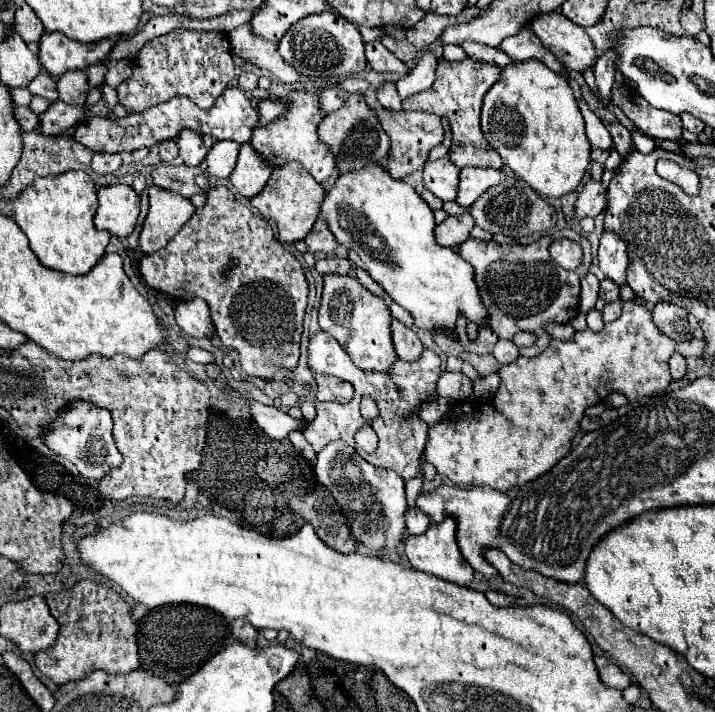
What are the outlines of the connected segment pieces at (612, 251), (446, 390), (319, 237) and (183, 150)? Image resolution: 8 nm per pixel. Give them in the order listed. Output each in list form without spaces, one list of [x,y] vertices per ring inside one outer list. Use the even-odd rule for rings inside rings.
[[[605,231],[601,235],[601,245],[599,245],[599,269],[605,273],[605,277],[609,277],[621,287],[627,283],[625,279],[627,265],[629,257],[625,243],[621,243],[621,239],[615,233]]]
[[[443,373],[437,383],[437,397],[453,399],[453,401],[468,401],[474,399],[473,383],[463,373]]]
[[[321,217],[315,221],[311,233],[305,237],[305,243],[311,253],[327,253],[327,255],[339,247],[335,235],[329,231],[325,219],[321,219]]]
[[[181,131],[181,135],[177,137],[177,147],[179,147],[179,157],[183,159],[185,165],[199,165],[205,155],[207,155],[207,147],[203,145],[203,137],[197,135],[195,131]]]

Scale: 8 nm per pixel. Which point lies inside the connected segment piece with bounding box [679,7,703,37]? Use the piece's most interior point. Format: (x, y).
(688, 19)

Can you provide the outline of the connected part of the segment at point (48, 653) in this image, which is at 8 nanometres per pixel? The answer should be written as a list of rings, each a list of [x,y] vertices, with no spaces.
[[[81,579],[67,591],[49,593],[45,597],[45,601],[51,609],[51,615],[59,623],[59,637],[53,647],[35,653],[35,665],[53,683],[63,685],[67,681],[79,681],[87,673],[97,671],[97,669],[105,669],[109,673],[131,673],[133,669],[139,669],[141,663],[139,663],[139,649],[137,649],[137,639],[135,639],[137,623],[133,619],[133,609],[115,589],[111,589],[99,581],[83,581]]]

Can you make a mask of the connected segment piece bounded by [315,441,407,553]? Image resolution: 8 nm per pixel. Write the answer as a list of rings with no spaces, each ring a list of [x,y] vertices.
[[[333,441],[321,451],[315,475],[317,481],[323,483],[337,499],[339,507],[351,523],[353,535],[359,539],[361,545],[365,545],[367,549],[375,549],[377,553],[381,553],[381,549],[395,549],[399,545],[405,531],[407,509],[405,479],[401,475],[391,469],[373,467],[345,441]]]

